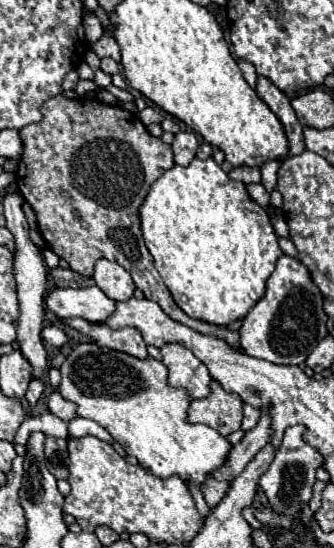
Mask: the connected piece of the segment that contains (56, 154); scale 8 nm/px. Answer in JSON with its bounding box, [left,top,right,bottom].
[17,95,239,349]

